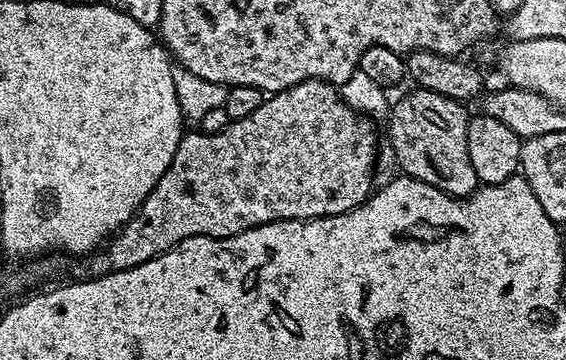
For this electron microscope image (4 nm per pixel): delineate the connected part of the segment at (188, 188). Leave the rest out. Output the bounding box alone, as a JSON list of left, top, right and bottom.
[81,78,378,279]

